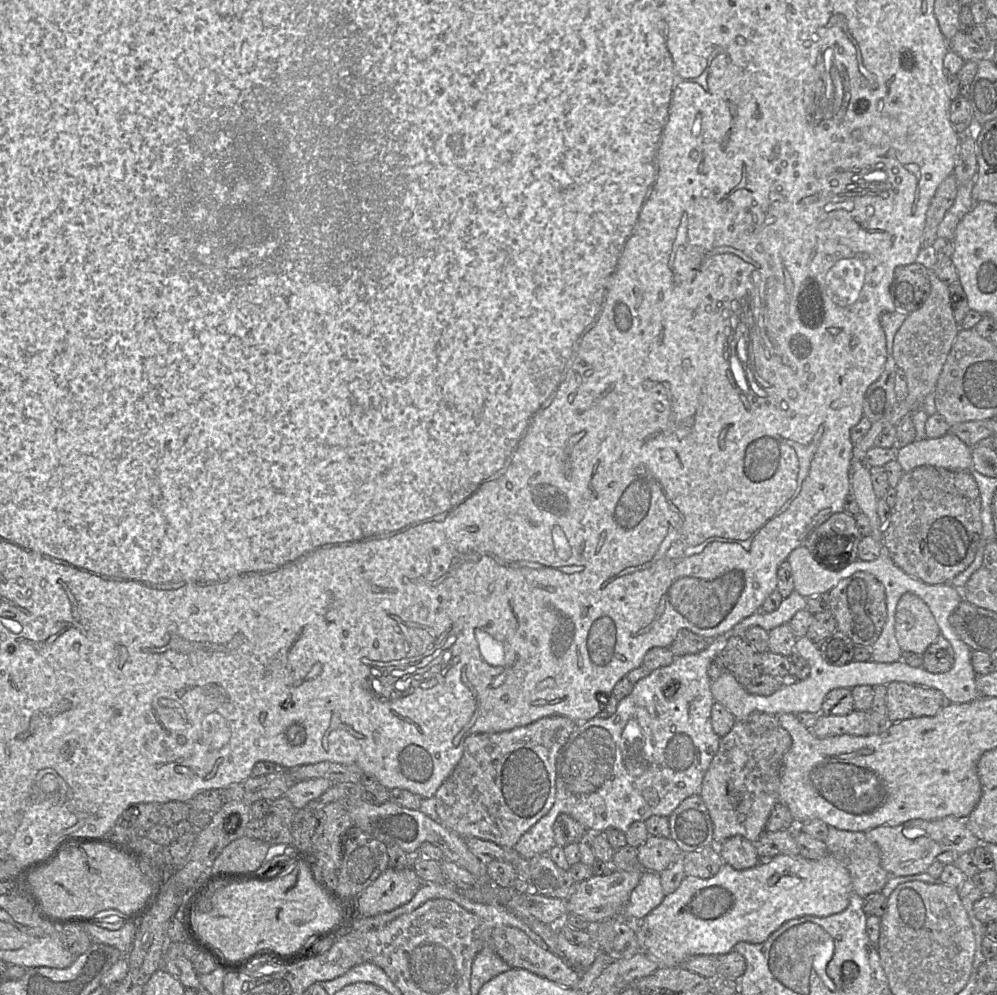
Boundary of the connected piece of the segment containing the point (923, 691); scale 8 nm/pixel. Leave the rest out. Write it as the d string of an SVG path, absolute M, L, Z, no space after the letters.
M896 681L886 685L887 716L891 722L935 715L945 704L937 688Z

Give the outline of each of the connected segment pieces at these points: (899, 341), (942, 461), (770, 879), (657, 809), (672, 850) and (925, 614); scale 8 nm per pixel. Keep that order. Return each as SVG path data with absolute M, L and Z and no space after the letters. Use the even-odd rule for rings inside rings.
M930 271L931 293L925 304L910 313L894 337L893 357L898 368L906 373L908 395L906 402L923 402L933 393L948 354L960 331L955 321L949 286Z
M948 432L938 438L916 439L898 450L896 460L904 473L920 466L969 470L972 468L972 447Z
M830 854L817 860L807 859L800 855L777 855L769 860L761 860L756 866L744 870L737 870L732 866L724 863L718 873L713 877L696 878L685 876L677 890L666 895L662 902L640 921L633 921L632 929L637 934L641 946L641 951L646 952L647 955L655 960L659 964L659 968L683 966L684 961L691 956L727 954L734 949L734 946L738 942L741 941L754 944L762 943L766 941L769 936L774 931L776 931L782 924L789 920L807 915L826 917L832 914L839 913L848 907L851 895L853 893L854 892L852 889L852 879L846 865L839 858L835 858L833 855Z
M793 590L775 610L755 612L730 631L710 640L701 652L677 657L671 664L657 668L638 680L631 693L619 701L615 713L610 717L597 716L587 722L576 723L574 731L557 758L556 796L553 806L521 836L513 849L526 859L548 853L556 845L553 825L560 814L571 816L588 832L602 833L609 828L615 828L625 833L633 822L645 822L651 816L669 817L684 799L700 794L703 778L719 749L721 740L711 724L711 710L715 702L710 689L712 680L708 676L711 661L719 656L731 636L742 635L751 626L760 626L769 632L788 623L799 610L806 607L807 599ZM648 788L654 788L659 795L659 803L654 807L651 807L644 798L644 792Z
M651 836L637 847L637 863L644 870L660 873L684 853L670 837Z
M903 594L895 613L895 637L900 649L923 654L939 634L939 627L926 603L915 594Z

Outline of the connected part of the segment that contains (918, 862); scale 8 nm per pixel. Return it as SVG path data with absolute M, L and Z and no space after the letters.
M947 816L936 820L912 819L897 826L878 826L865 833L867 838L879 848L881 866L890 876L909 876L924 873L939 854L945 851L952 851L956 855L972 852L981 843L967 827L967 817Z

